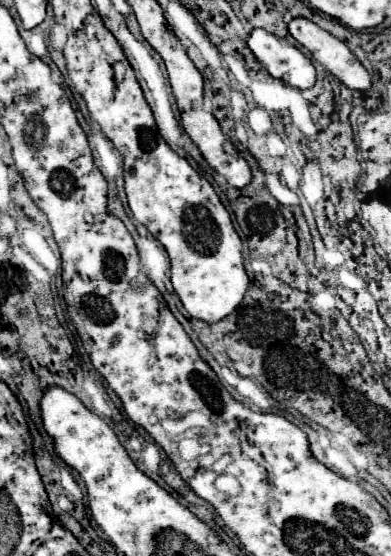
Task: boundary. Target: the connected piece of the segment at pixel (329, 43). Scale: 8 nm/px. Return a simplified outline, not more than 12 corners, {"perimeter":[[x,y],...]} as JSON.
{"perimeter":[[302,17],[288,31],[346,87],[368,71],[340,39]]}

